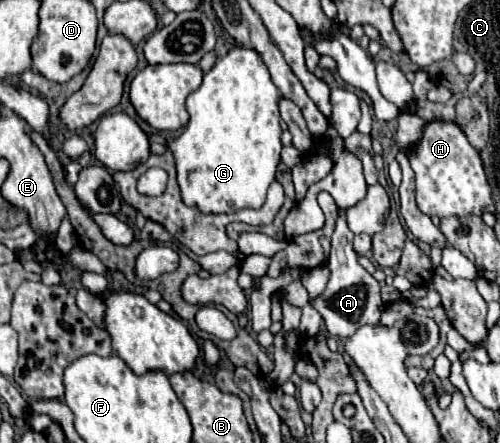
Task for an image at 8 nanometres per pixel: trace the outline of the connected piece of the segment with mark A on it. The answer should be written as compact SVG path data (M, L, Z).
M339 210L339 218L337 218L337 228L335 234L331 238L331 256L327 260L327 266L331 268L331 278L327 282L327 288L321 296L315 298L315 302L311 302L317 312L321 314L321 318L325 320L325 328L331 336L339 336L339 338L349 338L357 328L361 328L363 324L377 324L379 316L381 316L381 286L379 282L359 264L357 260L357 252L351 246L353 234L345 224L345 212Z

